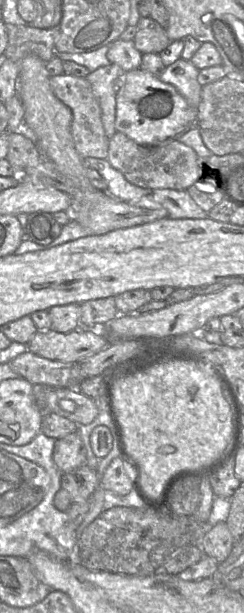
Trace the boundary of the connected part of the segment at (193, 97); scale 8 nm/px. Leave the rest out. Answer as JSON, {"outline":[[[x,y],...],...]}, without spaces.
{"outline":[[[180,58],[166,66],[158,79],[173,85],[188,105],[198,111],[202,92],[202,85],[198,82],[198,73],[199,69],[190,60]]]}

